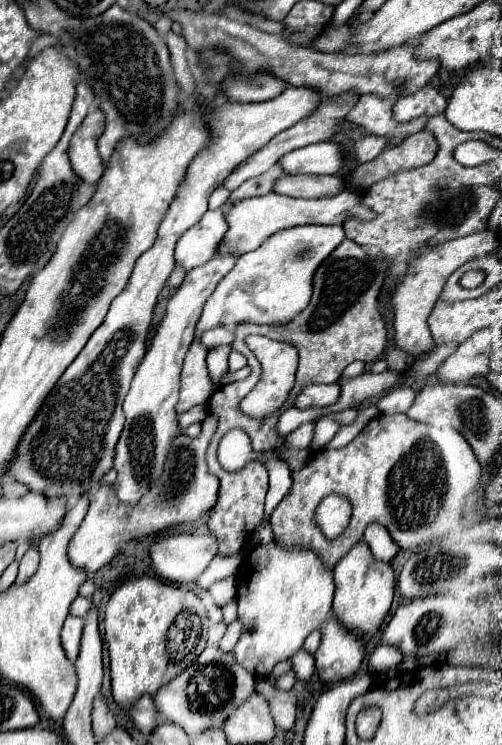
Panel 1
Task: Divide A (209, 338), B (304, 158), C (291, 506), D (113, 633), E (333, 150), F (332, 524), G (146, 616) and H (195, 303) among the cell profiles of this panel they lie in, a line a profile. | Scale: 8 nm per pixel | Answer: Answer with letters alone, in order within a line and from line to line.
A
B E
C
D G
F
H

